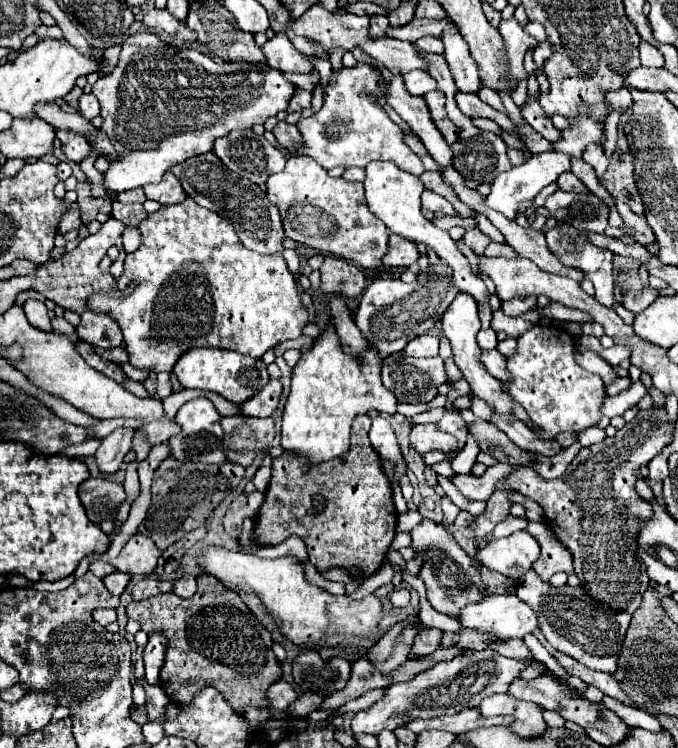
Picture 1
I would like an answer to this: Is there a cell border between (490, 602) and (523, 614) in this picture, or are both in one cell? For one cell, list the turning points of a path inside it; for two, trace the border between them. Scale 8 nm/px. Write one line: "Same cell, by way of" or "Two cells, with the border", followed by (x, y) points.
Same cell, by way of (506, 615)

